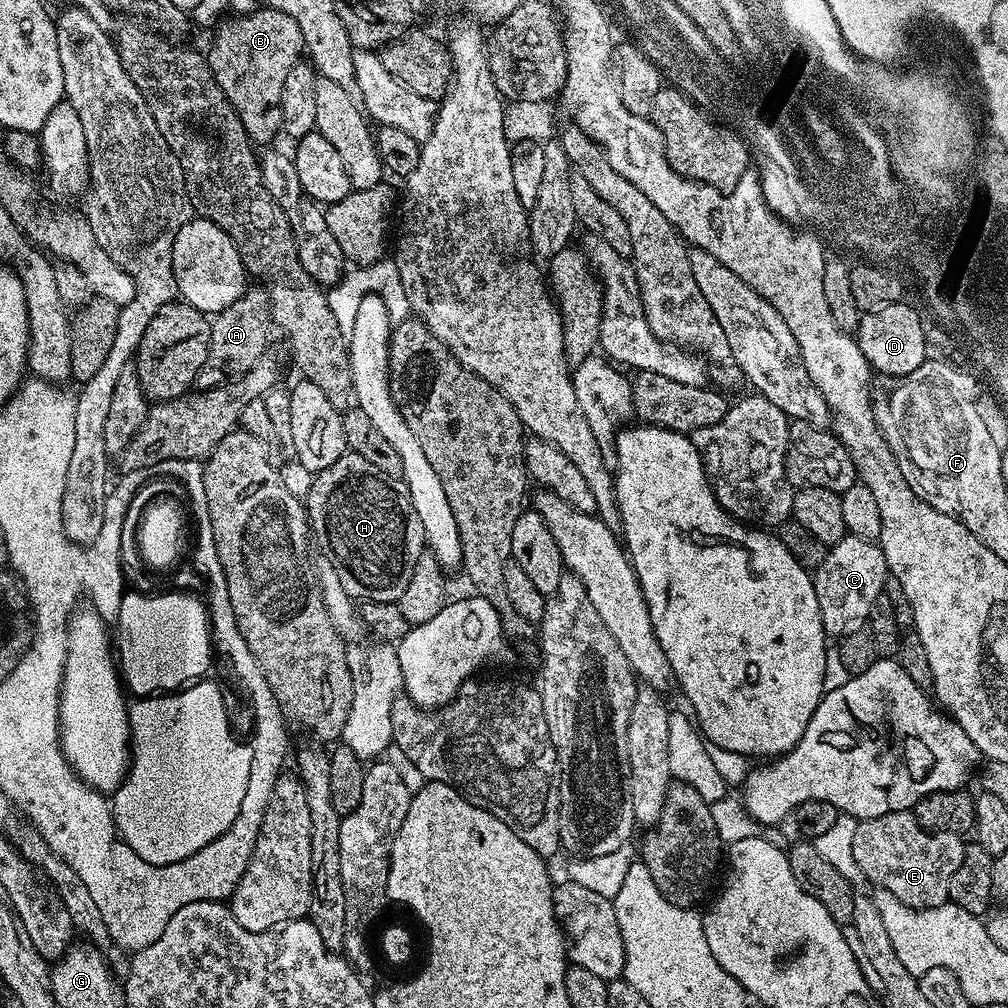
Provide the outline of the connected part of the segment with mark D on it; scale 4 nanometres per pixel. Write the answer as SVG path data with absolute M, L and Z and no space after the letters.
M905 302L888 304L873 312L865 312L859 317L854 331L854 339L862 350L866 362L873 373L884 376L907 378L911 372L924 364L926 342L924 341L924 321L921 313L916 312Z

